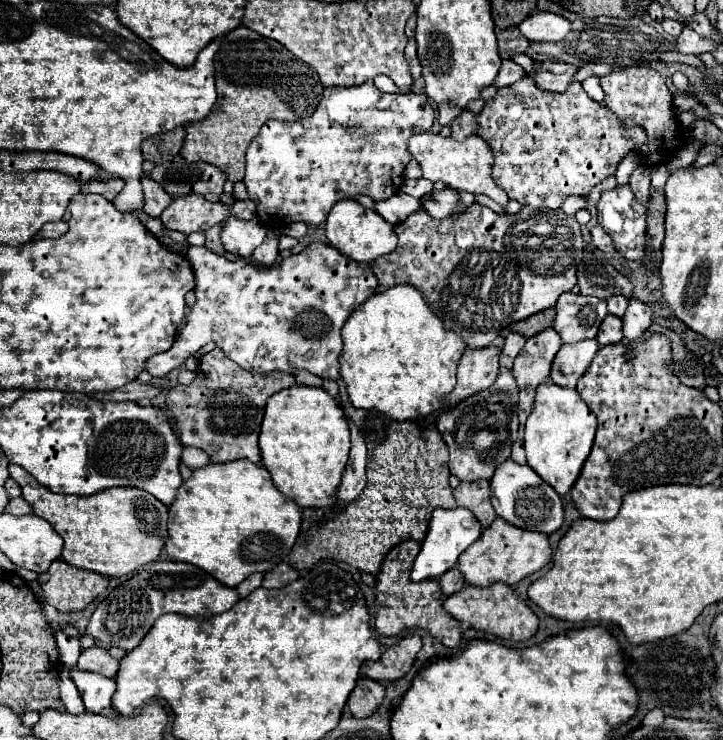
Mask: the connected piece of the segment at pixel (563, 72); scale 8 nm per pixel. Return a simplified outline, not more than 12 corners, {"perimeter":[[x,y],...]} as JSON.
{"perimeter":[[536,64],[536,84],[566,92],[576,82],[574,64]]}

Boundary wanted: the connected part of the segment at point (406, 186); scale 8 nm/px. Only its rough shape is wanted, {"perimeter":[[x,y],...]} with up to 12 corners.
{"perimeter":[[426,178],[404,180],[400,190],[422,198],[432,190]]}

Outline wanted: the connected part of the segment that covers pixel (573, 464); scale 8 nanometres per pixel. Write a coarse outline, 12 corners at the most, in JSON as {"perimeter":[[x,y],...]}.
{"perimeter":[[540,384],[524,424],[528,466],[566,496],[596,416],[576,390]]}

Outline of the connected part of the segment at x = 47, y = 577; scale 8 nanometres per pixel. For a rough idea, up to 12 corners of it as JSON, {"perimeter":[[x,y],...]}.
{"perimeter":[[54,560],[38,582],[48,604],[76,614],[110,580]]}

